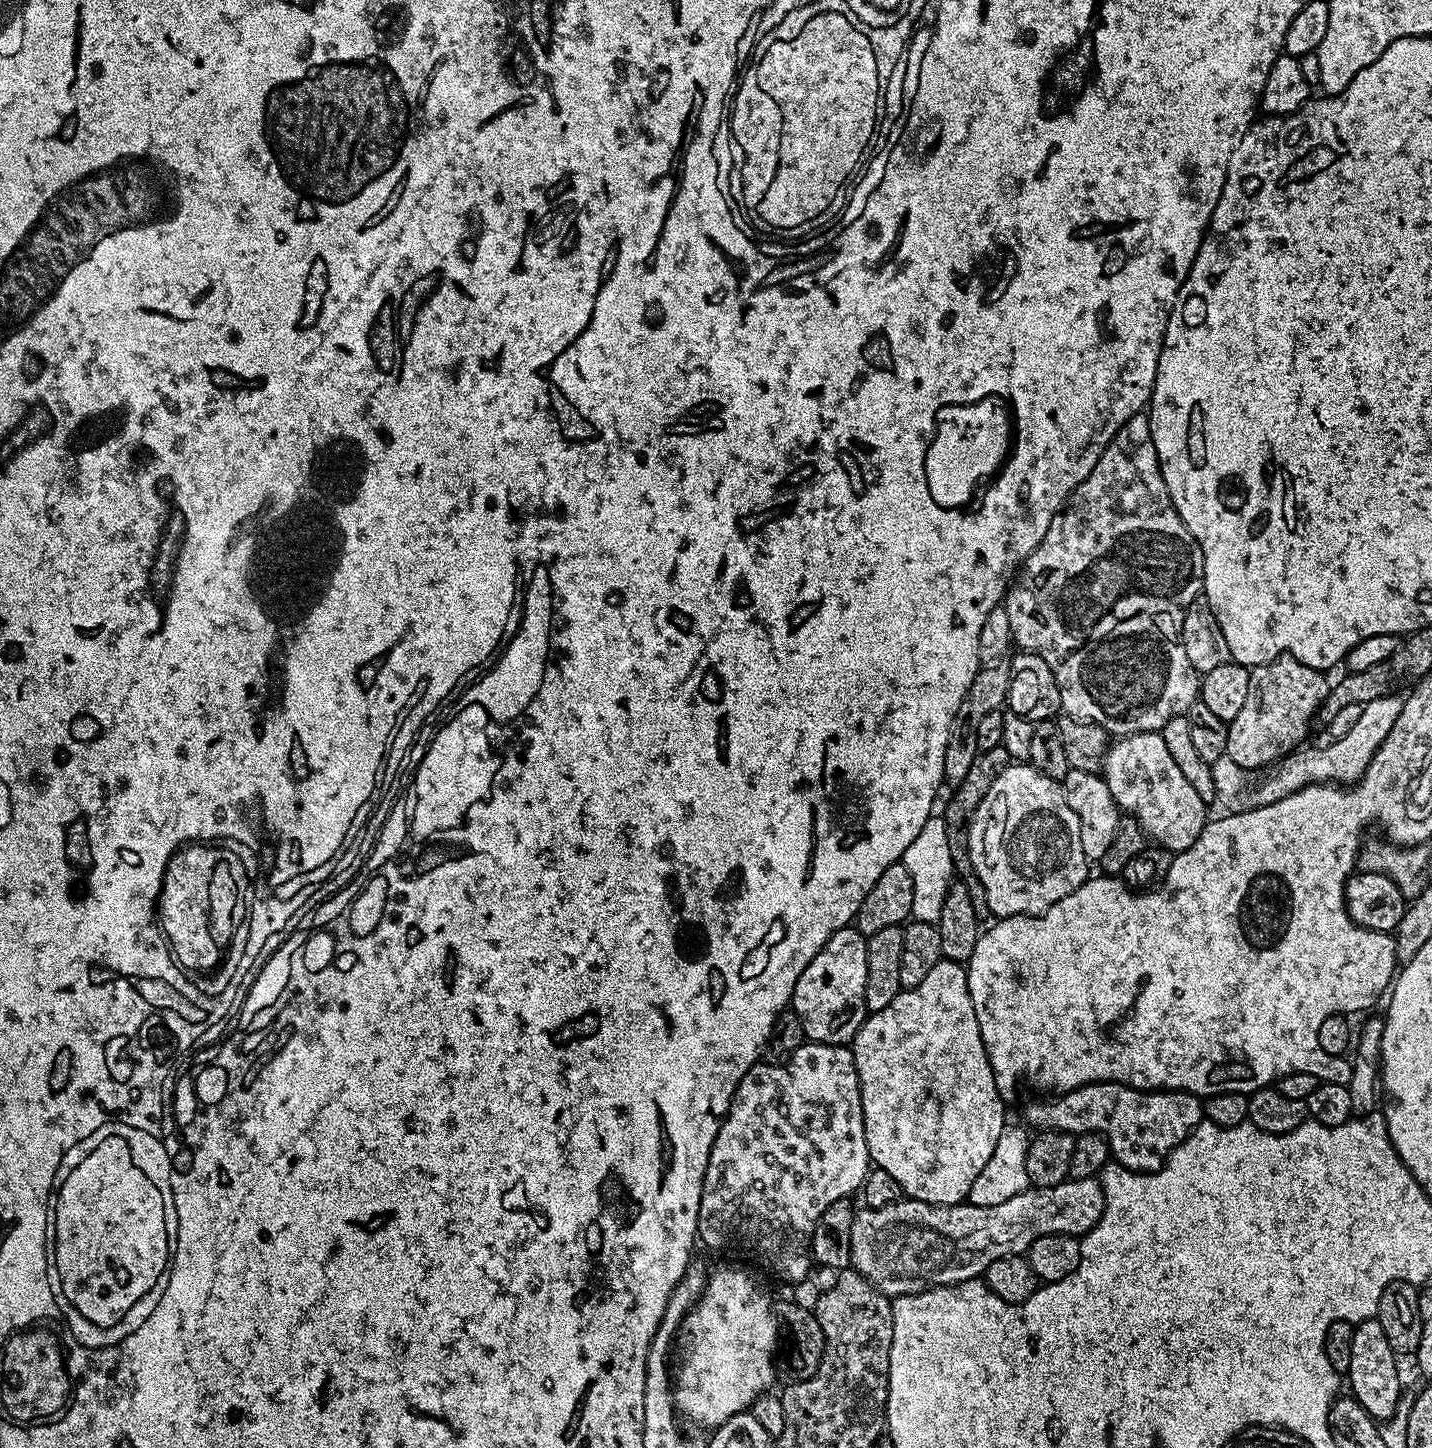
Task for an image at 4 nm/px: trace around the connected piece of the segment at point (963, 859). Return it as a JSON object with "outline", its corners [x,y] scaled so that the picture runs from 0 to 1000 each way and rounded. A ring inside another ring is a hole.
{"outline":[[[700,515],[694,518],[682,519],[680,523],[680,529],[677,529],[677,532],[675,534],[675,537],[672,537],[672,540],[664,545],[665,550],[663,551],[662,556],[658,559],[659,570],[661,570],[661,579],[663,579],[665,599],[667,604],[675,612],[675,615],[677,615],[677,620],[680,623],[680,628],[682,632],[685,634],[691,632],[690,624],[689,623],[687,613],[680,601],[679,593],[677,593],[676,568],[679,567],[679,564],[683,559],[686,551],[689,551],[689,546],[691,546],[691,543],[694,543],[694,537],[697,537],[697,535],[700,535],[700,532],[703,532],[705,527],[705,523],[704,519]]]}

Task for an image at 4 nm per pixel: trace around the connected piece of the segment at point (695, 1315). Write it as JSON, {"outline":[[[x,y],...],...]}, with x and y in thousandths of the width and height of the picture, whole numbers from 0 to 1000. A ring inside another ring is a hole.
{"outline":[[[503,876],[500,879],[495,881],[492,885],[492,892],[489,894],[486,901],[478,909],[477,913],[475,914],[475,919],[472,921],[471,926],[471,950],[469,951],[469,956],[469,969],[472,971],[472,974],[478,981],[481,981],[483,983],[490,983],[494,988],[499,988],[503,985],[504,982],[513,979],[513,977],[522,975],[524,973],[525,970],[531,964],[537,961],[536,959],[541,953],[543,953],[542,947],[542,910],[541,908],[540,896],[536,896],[536,892],[522,878],[520,876]]]}

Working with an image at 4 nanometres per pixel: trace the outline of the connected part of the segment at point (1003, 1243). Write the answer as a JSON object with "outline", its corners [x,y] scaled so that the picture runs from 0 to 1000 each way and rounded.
{"outline":[[[765,812],[755,815],[742,815],[739,819],[721,820],[703,827],[696,831],[647,831],[643,829],[629,827],[622,833],[601,834],[594,847],[594,875],[602,879],[617,895],[625,896],[644,892],[649,888],[671,887],[686,882],[687,878],[697,869],[717,865],[725,855],[733,852],[756,854],[770,841],[771,823]]]}

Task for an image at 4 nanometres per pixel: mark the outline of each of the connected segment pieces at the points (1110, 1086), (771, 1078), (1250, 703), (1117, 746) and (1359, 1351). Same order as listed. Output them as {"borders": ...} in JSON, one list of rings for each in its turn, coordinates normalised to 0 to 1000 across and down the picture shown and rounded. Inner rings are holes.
{"borders":[[[[770,747],[769,749],[759,749],[755,751],[751,751],[749,754],[744,754],[738,756],[733,762],[718,762],[715,765],[715,771],[717,778],[721,780],[734,780],[736,782],[748,782],[753,783],[756,782],[766,782],[767,785],[771,785],[774,789],[774,794],[776,800],[779,802],[781,806],[788,807],[791,809],[808,809],[809,807],[812,807],[816,799],[818,798],[818,795],[829,786],[834,779],[838,777],[839,773],[841,773],[841,766],[839,765],[839,760],[837,757],[834,757],[831,754],[816,754],[815,753],[808,753],[806,754],[797,754],[795,751],[788,751],[785,749],[779,749],[778,747]]],[[[562,720],[559,724],[548,735],[537,735],[529,733],[518,744],[518,747],[514,751],[514,755],[508,765],[506,773],[503,774],[503,780],[499,786],[499,791],[496,794],[496,800],[492,811],[490,819],[490,827],[487,836],[488,858],[498,862],[500,865],[515,865],[517,867],[523,867],[528,873],[537,876],[545,884],[548,884],[550,888],[565,883],[564,873],[566,874],[566,860],[567,850],[574,841],[575,836],[582,830],[594,827],[595,823],[600,821],[608,806],[608,799],[605,786],[603,785],[603,770],[602,769],[602,761],[601,760],[601,748],[596,736],[594,723],[589,721],[571,721]]],[[[893,453],[873,463],[873,477],[865,496],[860,497],[856,510],[856,521],[869,532],[890,528],[900,521],[911,508],[913,499],[921,492],[927,481],[929,470],[920,461],[906,457],[902,453]]],[[[795,506],[788,508],[783,508],[777,510],[774,515],[774,519],[771,522],[770,535],[772,543],[775,543],[775,548],[778,548],[778,554],[780,558],[790,562],[797,570],[800,578],[805,584],[809,584],[819,590],[834,584],[837,576],[839,576],[841,569],[845,566],[842,554],[837,551],[834,543],[828,540],[825,532],[817,523],[817,518],[814,518],[814,512],[810,506]]],[[[959,910],[949,912],[946,916],[946,923],[943,930],[943,946],[940,948],[940,954],[943,956],[943,963],[962,982],[973,979],[979,965],[979,956],[976,937],[971,931],[971,927],[966,921],[964,912]]]]}

